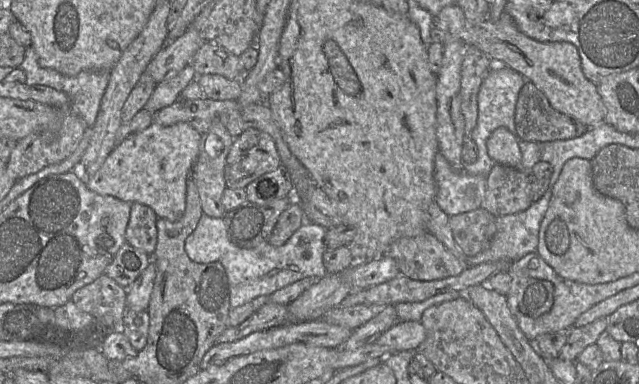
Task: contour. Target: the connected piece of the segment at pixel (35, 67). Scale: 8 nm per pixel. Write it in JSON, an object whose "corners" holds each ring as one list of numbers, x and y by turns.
{"corners":[[32,46,25,48,24,60,19,67,25,72,26,84,45,85,57,91,64,92,71,100,71,110,78,114,88,127,94,125,102,97,109,82,111,70,84,70,75,76,66,76,54,69,41,67,38,62,37,53]]}

